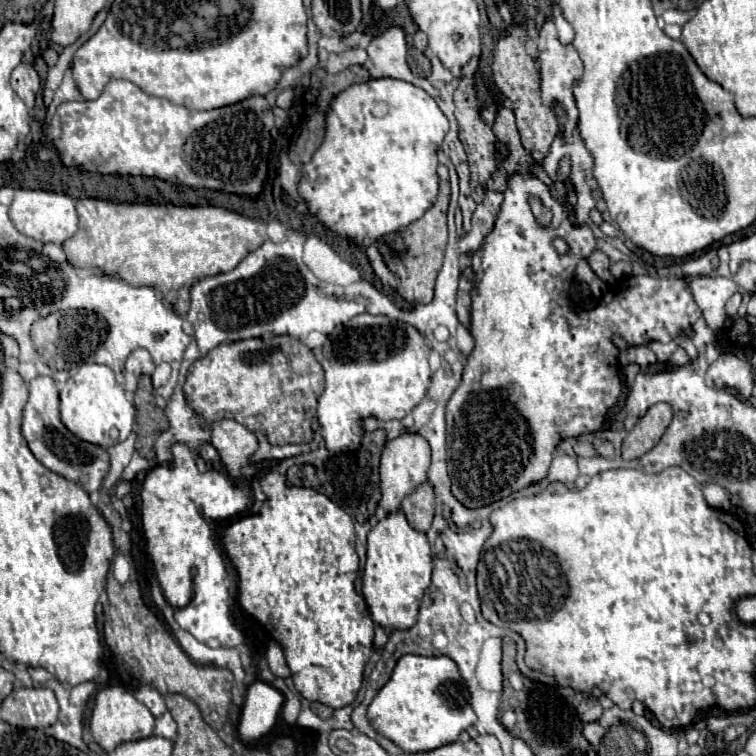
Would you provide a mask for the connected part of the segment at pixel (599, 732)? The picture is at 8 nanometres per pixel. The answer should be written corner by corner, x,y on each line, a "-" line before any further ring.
594,721
594,723
586,723
586,725
584,725
584,737
586,737
592,745
598,745
598,743
600,743
604,731
606,731
606,729
604,729
598,721

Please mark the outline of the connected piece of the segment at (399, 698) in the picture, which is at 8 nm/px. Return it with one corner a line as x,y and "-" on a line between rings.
404,655
390,681
370,703
368,721
406,753
420,753
458,741
460,733
476,723
476,713
470,707
468,687
450,657

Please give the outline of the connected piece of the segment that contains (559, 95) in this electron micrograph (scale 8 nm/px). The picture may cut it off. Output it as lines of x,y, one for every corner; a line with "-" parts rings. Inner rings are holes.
544,17
544,20
539,21
537,29
538,35
535,42
538,49
537,63
540,69
541,98
547,107
551,107
554,102
564,107
568,120
563,125
563,134
564,137
572,137
577,128
579,115
578,109
576,109
576,101
574,101
574,83
580,81
584,67
582,67
582,61
580,61
574,45
562,45
558,41
558,33
556,33
554,21
550,17

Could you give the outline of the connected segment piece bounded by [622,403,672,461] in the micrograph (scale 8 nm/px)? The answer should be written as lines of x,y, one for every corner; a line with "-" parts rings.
658,403
646,411
636,427
626,435
622,443
622,457
626,461
638,459
648,453
664,435
666,427
672,421
672,407
668,403

